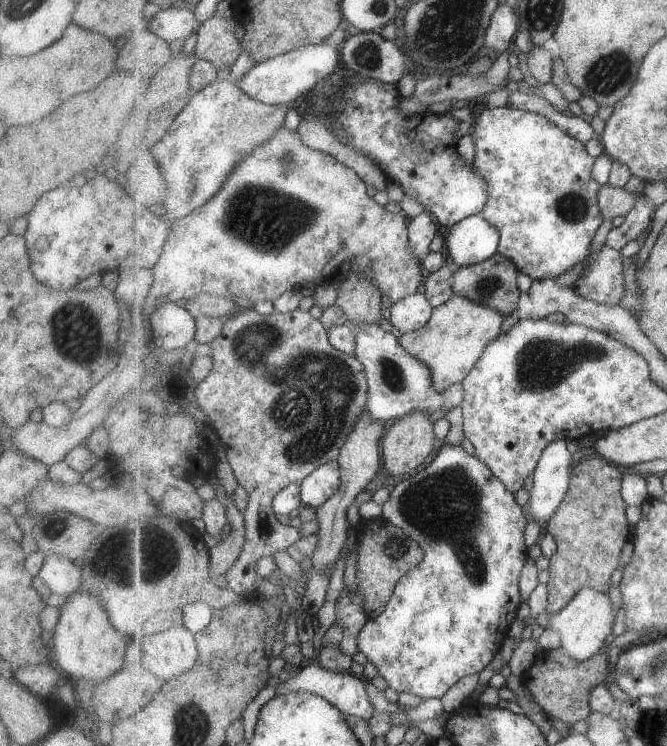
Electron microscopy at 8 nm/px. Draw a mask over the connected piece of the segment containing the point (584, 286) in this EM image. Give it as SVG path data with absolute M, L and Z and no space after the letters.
M603 247L589 269L576 278L573 288L587 300L609 306L621 305L627 294L623 254L613 247Z

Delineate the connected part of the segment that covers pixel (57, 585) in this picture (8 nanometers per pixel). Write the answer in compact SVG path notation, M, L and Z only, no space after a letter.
M45 556L37 574L50 592L66 597L77 591L81 584L81 570L65 556Z

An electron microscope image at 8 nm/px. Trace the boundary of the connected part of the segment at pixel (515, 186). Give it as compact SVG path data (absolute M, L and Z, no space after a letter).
M498 107L494 109L479 111L470 132L474 141L475 154L473 162L475 170L485 178L485 182L489 184L489 198L487 198L487 206L480 212L481 216L499 229L500 242L498 252L505 258L509 258L511 262L516 263L517 268L523 274L528 274L533 280L555 279L561 274L567 273L575 265L581 263L588 255L593 242L594 235L597 234L599 226L603 224L605 218L599 206L599 193L602 185L593 178L593 166L595 166L596 157L588 152L586 143L580 142L578 138L567 134L561 126L555 122L551 122L549 118L545 118L539 112L529 112L529 110L521 110L517 107Z

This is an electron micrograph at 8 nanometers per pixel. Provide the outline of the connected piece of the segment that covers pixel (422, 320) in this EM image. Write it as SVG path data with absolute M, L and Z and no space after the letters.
M413 293L393 303L389 321L401 333L413 332L423 328L431 320L434 306L425 294Z

